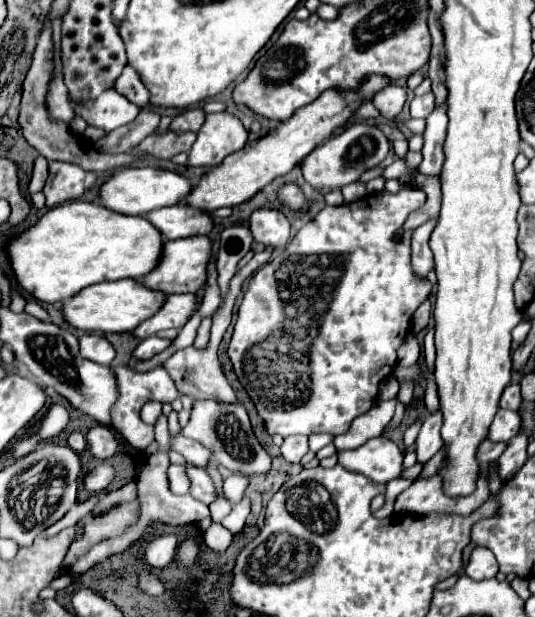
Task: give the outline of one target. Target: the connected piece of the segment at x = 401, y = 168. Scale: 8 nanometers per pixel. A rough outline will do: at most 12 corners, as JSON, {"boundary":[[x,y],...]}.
{"boundary":[[405,159],[387,166],[382,176],[385,180],[417,174],[416,168],[409,168]]}

